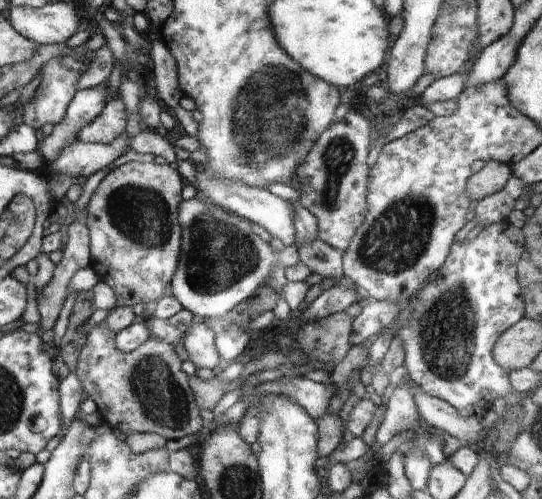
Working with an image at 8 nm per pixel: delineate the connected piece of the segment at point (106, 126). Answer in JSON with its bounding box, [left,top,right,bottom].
[78,96,126,144]

